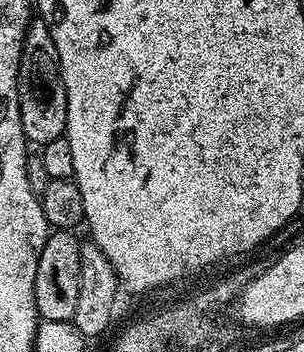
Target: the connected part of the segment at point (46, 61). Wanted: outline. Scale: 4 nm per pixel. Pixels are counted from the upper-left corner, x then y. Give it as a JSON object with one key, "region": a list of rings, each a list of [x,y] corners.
{"region":[[[42,19],[32,20],[23,34],[23,50],[19,56],[19,77],[17,95],[19,96],[19,114],[21,127],[28,142],[36,146],[49,143],[67,132],[67,88],[63,82],[63,72],[59,66],[57,43]]]}

